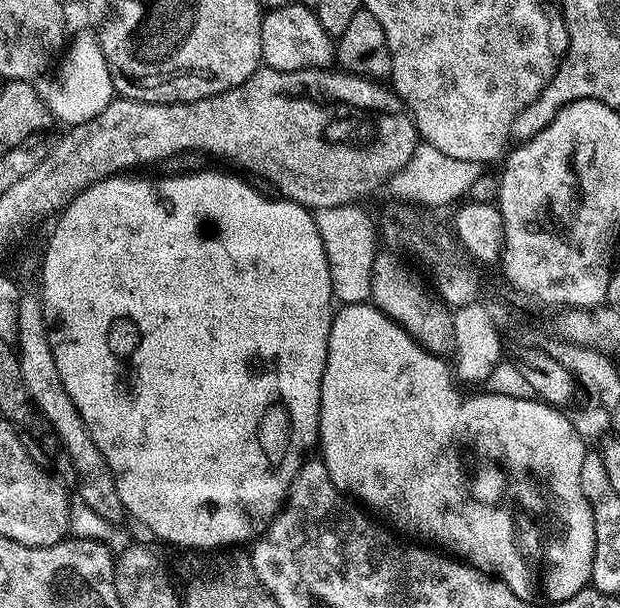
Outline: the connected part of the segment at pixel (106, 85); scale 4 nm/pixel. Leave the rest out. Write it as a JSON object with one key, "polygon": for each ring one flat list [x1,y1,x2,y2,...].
{"polygon":[[92,29,81,30,74,38,72,35,71,41,63,51,63,57,56,63,52,74,53,82,43,86,43,97,47,108,58,123,83,122,86,118,94,118,96,114,103,112,105,106,109,105,111,83,107,60,103,56,103,48,99,44,97,35]]}

